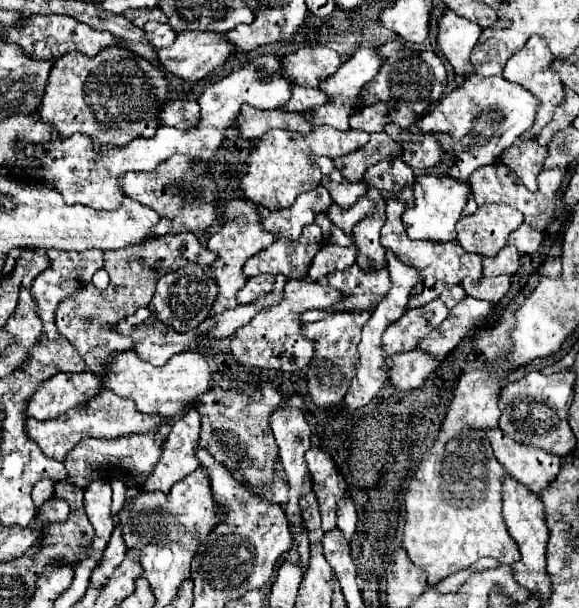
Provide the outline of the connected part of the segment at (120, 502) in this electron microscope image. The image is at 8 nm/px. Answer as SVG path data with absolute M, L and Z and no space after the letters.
M120 479L111 480L113 495L113 521L117 523L117 513L123 507L126 499L127 486Z

